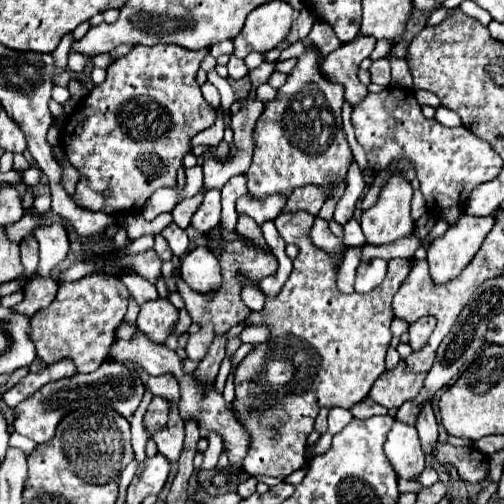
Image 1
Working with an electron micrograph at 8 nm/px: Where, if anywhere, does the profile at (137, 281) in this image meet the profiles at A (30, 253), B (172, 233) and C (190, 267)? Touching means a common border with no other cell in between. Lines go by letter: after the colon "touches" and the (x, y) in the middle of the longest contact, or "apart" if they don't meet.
A: apart
B: apart
C: apart

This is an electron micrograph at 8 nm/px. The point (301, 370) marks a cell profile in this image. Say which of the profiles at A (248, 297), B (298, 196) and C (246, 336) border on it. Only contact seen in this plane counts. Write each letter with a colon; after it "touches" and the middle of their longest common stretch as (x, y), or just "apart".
A: touches (261, 305)
B: touches (301, 209)
C: touches (264, 327)

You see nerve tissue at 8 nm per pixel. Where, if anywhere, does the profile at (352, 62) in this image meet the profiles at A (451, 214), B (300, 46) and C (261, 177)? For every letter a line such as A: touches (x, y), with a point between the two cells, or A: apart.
A: touches (361, 101)
B: apart
C: touches (332, 80)

